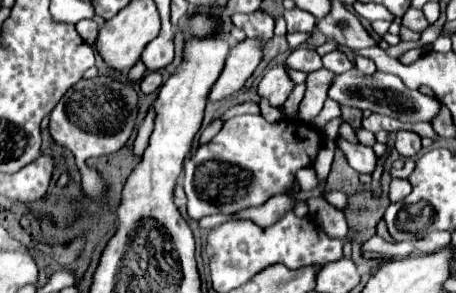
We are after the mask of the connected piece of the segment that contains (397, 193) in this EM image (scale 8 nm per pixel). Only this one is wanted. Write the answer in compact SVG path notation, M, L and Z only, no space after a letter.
M392 179L392 183L390 183L390 201L400 201L410 191L412 191L412 187L408 185L408 179Z

